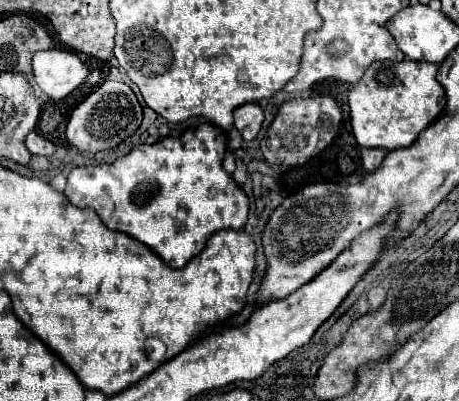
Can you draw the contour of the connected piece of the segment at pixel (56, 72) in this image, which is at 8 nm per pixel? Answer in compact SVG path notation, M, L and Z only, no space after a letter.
M66 49L38 51L32 65L36 83L50 99L64 99L88 77L88 67Z

